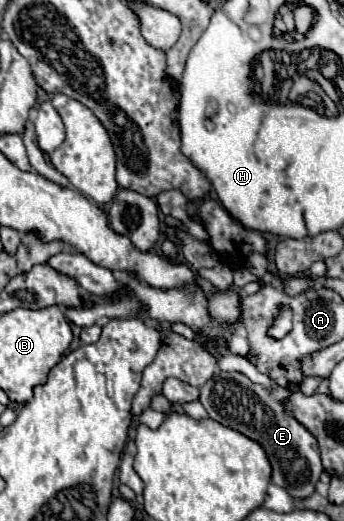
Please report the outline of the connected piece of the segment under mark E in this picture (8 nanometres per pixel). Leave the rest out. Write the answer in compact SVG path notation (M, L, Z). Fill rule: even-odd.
M218 370L214 378L200 388L200 402L212 420L248 436L264 448L272 466L272 482L276 486L282 486L294 498L306 498L314 492L324 468L316 438L286 408L286 400L290 398L290 394L292 392L284 386L266 388L254 384L242 372Z

